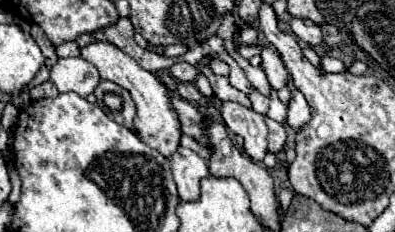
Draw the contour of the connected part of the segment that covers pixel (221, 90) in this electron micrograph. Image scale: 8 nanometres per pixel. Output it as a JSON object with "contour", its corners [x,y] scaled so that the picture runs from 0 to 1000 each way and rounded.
{"contour":[[[519,254],[504,272],[504,306],[529,341],[534,384],[539,384],[539,401],[544,401],[549,427],[559,427],[559,435],[595,435],[595,444],[610,444],[610,453],[630,461],[630,427],[625,427],[625,409],[610,401],[610,392],[600,392],[595,375],[585,375],[575,332],[554,332],[554,323],[544,323]]]}

